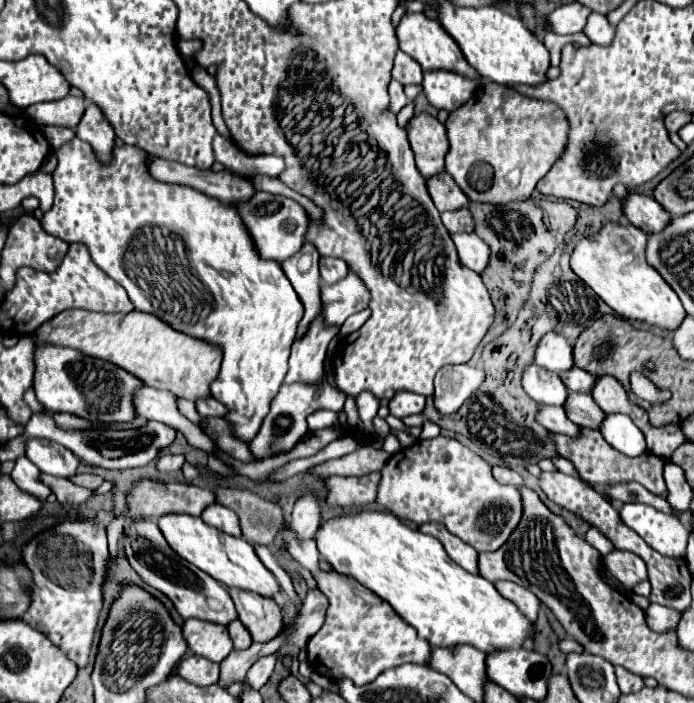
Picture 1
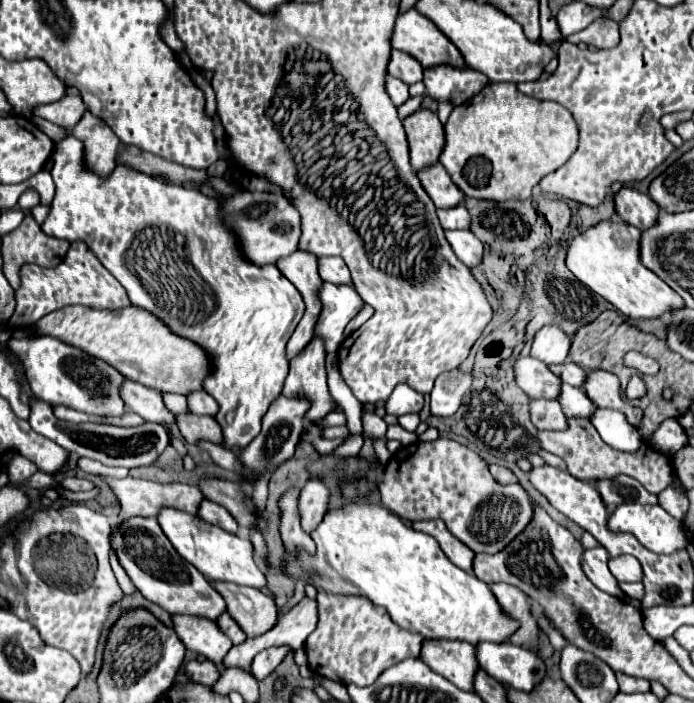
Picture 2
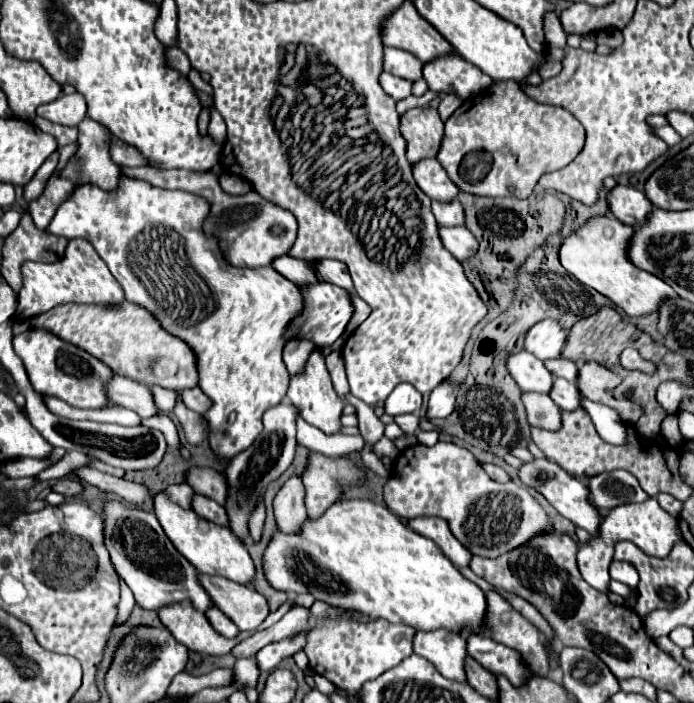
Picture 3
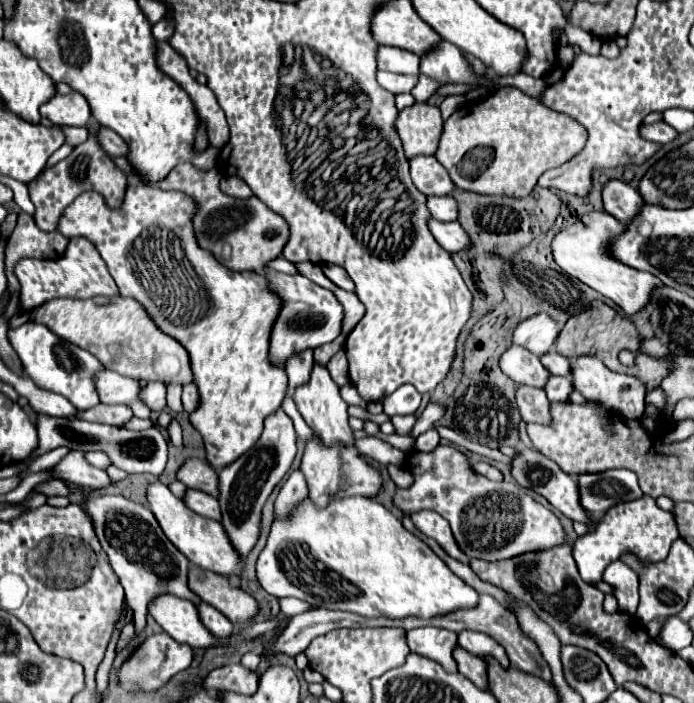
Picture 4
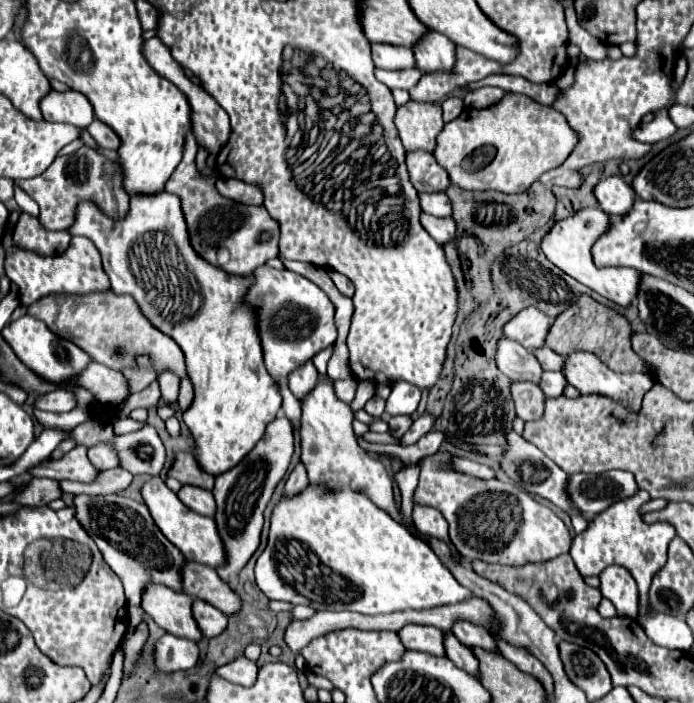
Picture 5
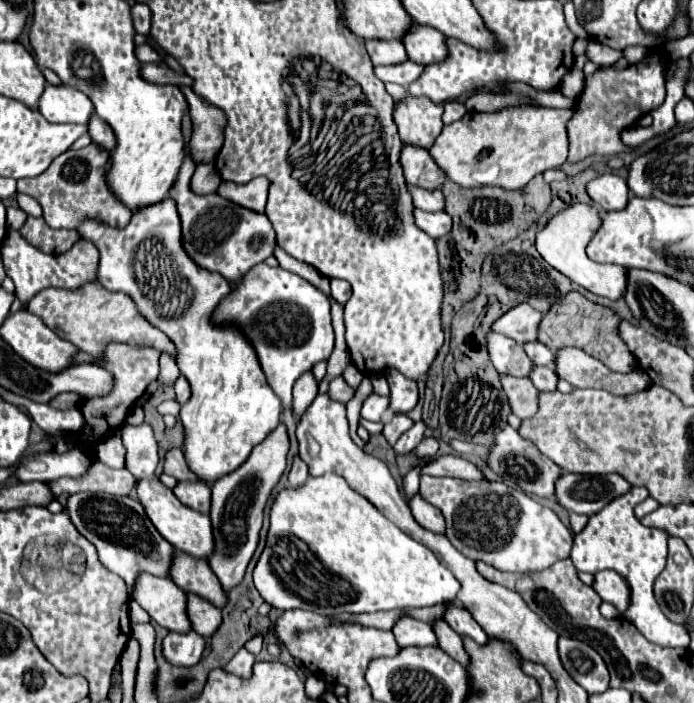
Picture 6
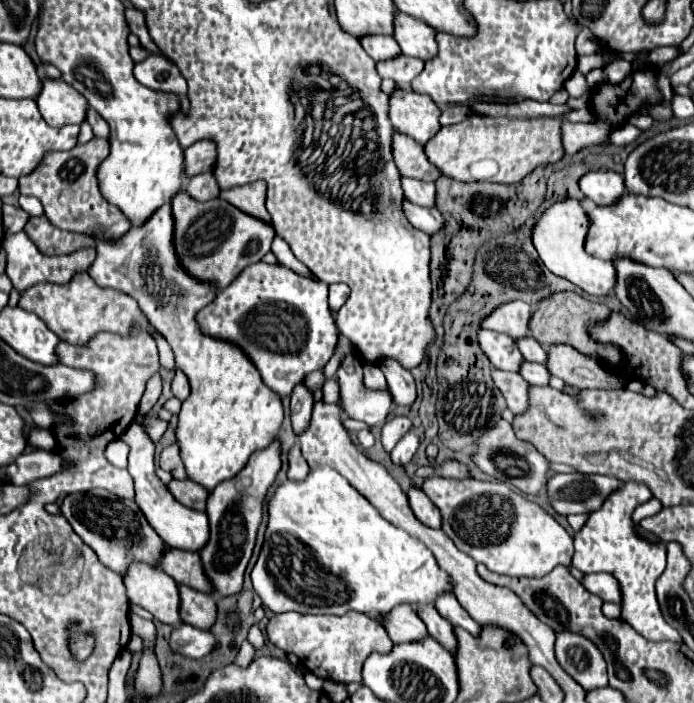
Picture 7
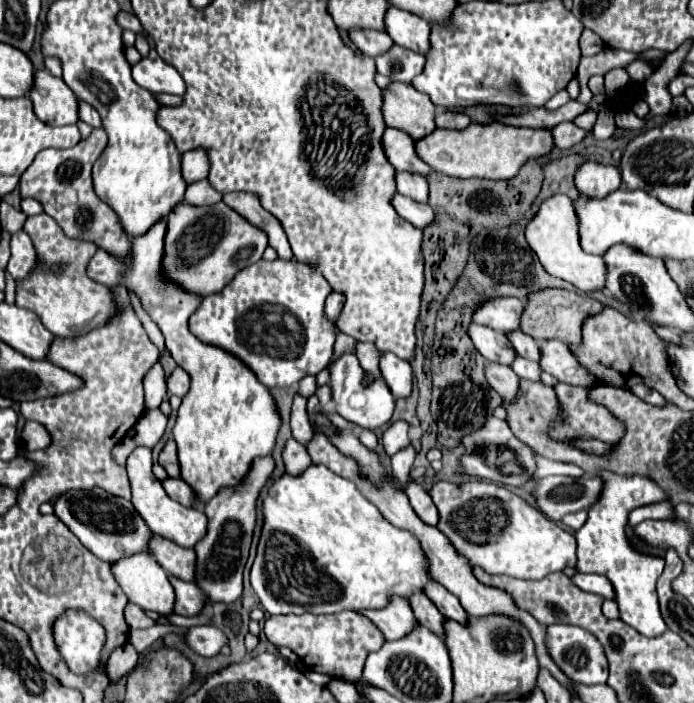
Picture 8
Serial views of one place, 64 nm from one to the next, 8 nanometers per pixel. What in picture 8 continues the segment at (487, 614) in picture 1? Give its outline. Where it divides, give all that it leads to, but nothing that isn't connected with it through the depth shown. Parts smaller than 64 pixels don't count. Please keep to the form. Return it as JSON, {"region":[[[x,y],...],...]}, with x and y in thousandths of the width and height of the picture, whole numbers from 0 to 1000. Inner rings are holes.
{"region":[[[450,660],[444,663],[435,674],[421,677],[415,671],[409,671],[401,683],[392,686],[392,691],[386,694],[386,706],[378,714],[378,731],[380,731],[380,743],[378,743],[378,760],[375,760],[375,771],[372,771],[372,785],[369,785],[369,797],[363,802],[360,811],[360,831],[369,842],[369,848],[375,851],[378,865],[386,873],[438,873],[438,871],[450,871],[450,873],[481,873],[487,868],[522,868],[522,865],[548,865],[559,856],[559,851],[565,845],[573,845],[579,851],[588,851],[588,845],[602,839],[611,839],[611,828],[620,825],[614,805],[617,797],[611,794],[611,785],[605,782],[605,774],[599,771],[599,765],[594,765],[594,760],[588,760],[585,754],[576,754],[571,748],[565,748],[550,731],[548,725],[516,697],[516,691],[499,680],[490,680],[487,674],[478,674],[478,669],[473,669],[464,660]]]}

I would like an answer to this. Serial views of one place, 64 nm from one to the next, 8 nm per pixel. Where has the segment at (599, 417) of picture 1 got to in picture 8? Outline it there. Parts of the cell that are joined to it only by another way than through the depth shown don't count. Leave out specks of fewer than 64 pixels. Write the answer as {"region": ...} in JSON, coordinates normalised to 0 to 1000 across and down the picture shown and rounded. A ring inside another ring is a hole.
{"region":[[[744,506],[741,515],[735,518],[735,523],[749,535],[749,538],[761,538],[761,541],[778,541],[778,521],[775,515],[767,515],[767,512],[758,512],[758,509],[749,509]]]}

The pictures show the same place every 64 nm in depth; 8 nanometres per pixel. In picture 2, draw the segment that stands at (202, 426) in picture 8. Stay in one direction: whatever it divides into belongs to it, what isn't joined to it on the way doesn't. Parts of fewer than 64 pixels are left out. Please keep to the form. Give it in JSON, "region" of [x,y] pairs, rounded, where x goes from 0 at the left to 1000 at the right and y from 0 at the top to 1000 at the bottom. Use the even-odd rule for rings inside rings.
{"region":[[[107,193],[89,199],[78,211],[78,239],[72,248],[81,262],[81,279],[75,284],[72,307],[61,319],[63,333],[98,344],[124,344],[147,378],[182,410],[193,435],[219,444],[251,475],[294,495],[305,529],[294,538],[291,552],[317,578],[308,597],[323,615],[320,637],[354,637],[375,617],[375,597],[386,578],[406,560],[415,535],[409,492],[441,441],[432,415],[395,376],[360,378],[354,367],[346,367],[334,327],[329,327],[314,310],[308,282],[262,265],[225,259],[213,248],[179,236],[167,236],[164,248],[147,256],[124,242],[118,213],[118,202]]]}

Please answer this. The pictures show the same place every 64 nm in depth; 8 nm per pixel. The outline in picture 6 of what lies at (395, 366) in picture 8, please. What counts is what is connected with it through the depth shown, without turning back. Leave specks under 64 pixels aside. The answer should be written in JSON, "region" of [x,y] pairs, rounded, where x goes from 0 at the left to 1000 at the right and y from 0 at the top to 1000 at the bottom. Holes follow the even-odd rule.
{"region":[[[568,523],[556,526],[556,541],[562,546],[562,580],[568,586],[591,586],[602,572],[599,543]]]}

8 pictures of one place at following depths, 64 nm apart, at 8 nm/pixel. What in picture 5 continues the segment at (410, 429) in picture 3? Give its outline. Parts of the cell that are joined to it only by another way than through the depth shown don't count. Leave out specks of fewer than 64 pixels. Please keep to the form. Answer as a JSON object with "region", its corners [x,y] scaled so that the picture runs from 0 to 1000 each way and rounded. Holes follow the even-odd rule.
{"region":[[[565,592],[562,600],[559,600],[559,615],[568,623],[576,623],[591,606],[594,606],[594,595],[591,592]]]}

